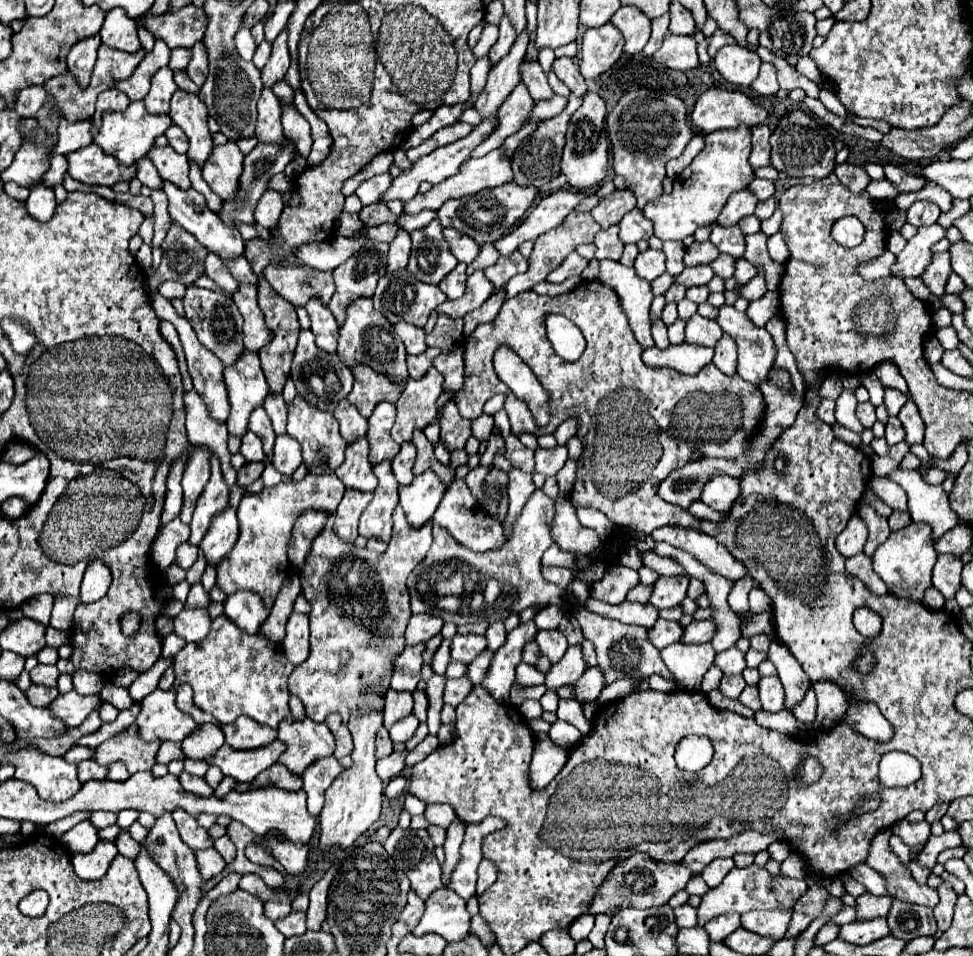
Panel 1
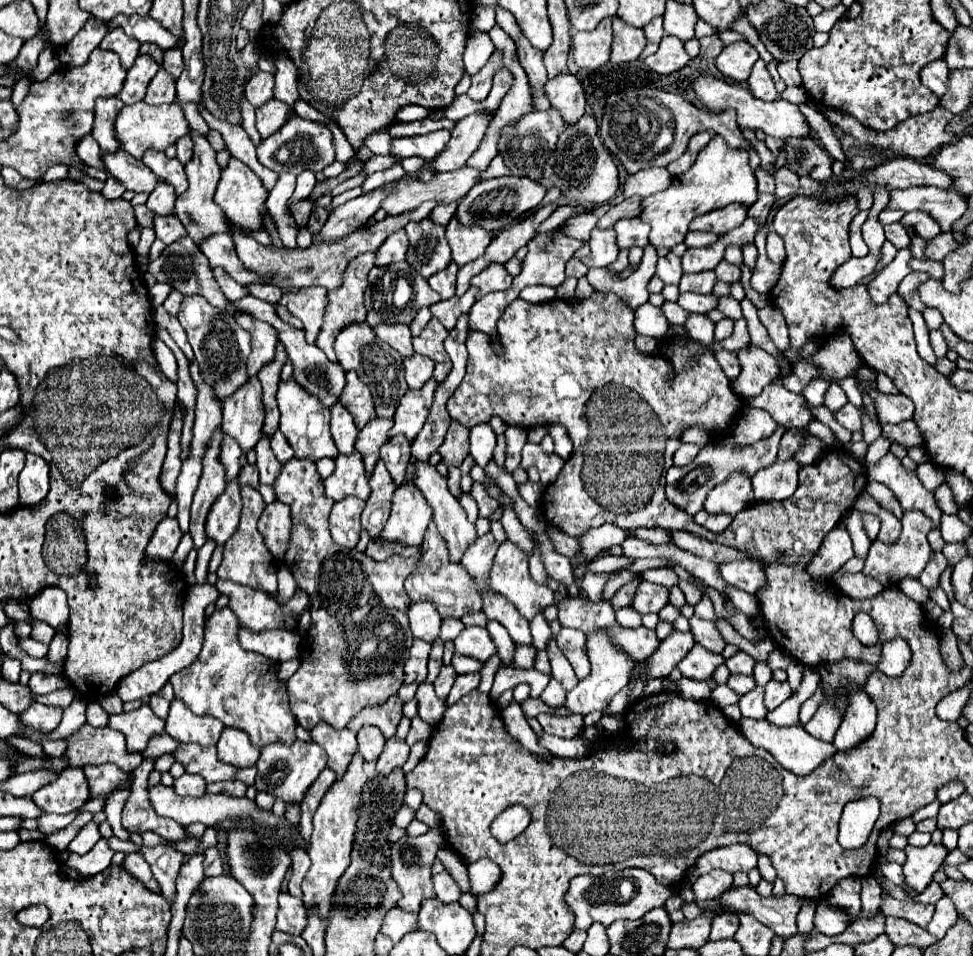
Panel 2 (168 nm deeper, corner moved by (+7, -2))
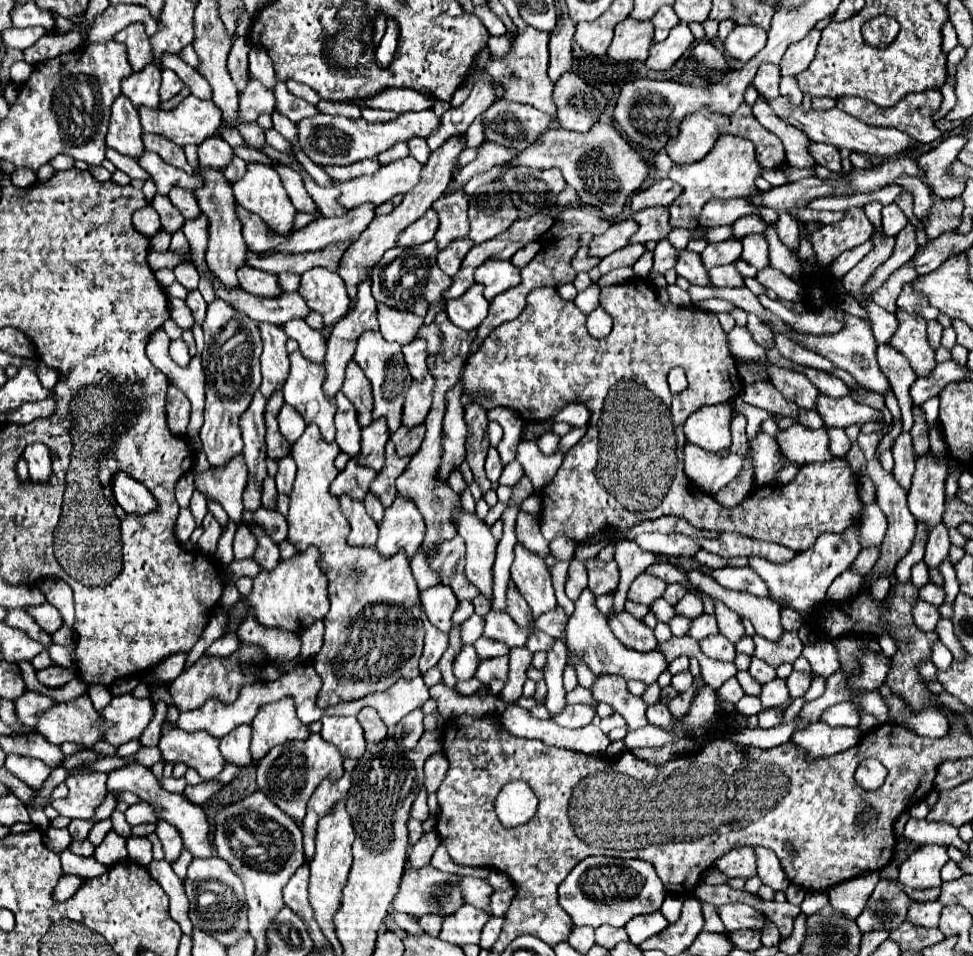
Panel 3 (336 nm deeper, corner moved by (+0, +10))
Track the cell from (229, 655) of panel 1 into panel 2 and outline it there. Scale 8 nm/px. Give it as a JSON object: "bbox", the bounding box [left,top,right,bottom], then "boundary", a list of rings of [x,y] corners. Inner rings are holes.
{"bbox":[171,607,297,747],"boundary":[[[229,607],[217,609],[207,619],[205,643],[199,659],[191,667],[171,677],[175,699],[183,701],[195,715],[213,715],[225,725],[245,731],[251,743],[257,747],[265,747],[277,741],[291,745],[297,739],[297,723],[289,709],[285,683],[277,681],[277,663],[259,653],[245,651],[237,641],[235,621],[237,617]]]}

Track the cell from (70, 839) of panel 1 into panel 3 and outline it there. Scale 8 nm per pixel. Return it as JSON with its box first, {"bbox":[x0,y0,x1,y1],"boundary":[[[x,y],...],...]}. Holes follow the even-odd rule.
{"bbox":[88,819,112,845],"boundary":[[[110,819],[98,821],[98,823],[90,829],[90,833],[88,833],[88,841],[90,841],[92,845],[100,845],[102,839],[104,839],[104,835],[106,835],[110,829],[112,829],[112,821],[110,821]]]}

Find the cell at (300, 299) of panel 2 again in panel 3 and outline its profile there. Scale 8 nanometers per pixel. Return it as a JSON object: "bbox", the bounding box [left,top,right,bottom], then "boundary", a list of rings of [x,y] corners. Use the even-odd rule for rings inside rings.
{"bbox":[298,267,350,327],"boundary":[[[314,267],[302,273],[298,293],[306,299],[310,309],[324,317],[326,327],[334,325],[350,309],[350,297],[336,271]]]}

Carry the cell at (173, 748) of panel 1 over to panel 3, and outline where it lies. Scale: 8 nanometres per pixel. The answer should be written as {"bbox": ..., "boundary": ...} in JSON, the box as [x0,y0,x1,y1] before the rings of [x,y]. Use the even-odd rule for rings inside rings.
{"bbox":[126,801,158,825],"boundary":[[[140,801],[136,805],[130,805],[126,809],[126,821],[130,825],[140,825],[140,823],[156,823],[158,817],[156,817],[156,811],[154,807],[150,807],[150,803],[146,801]]]}

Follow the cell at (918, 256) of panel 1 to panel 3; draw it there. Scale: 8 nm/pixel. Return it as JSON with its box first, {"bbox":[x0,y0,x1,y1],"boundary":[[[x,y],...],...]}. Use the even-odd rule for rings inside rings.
{"bbox":[872,259,918,313],"boundary":[[[914,259],[906,261],[904,265],[900,265],[886,281],[882,287],[878,287],[874,293],[872,293],[872,301],[878,303],[880,307],[884,307],[888,313],[894,313],[894,307],[896,307],[896,299],[902,291],[902,285],[906,281],[914,281],[918,277],[918,273],[914,271]]]}

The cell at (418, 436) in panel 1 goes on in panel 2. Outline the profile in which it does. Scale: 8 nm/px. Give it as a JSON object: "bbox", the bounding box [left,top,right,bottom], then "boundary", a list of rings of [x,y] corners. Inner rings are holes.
{"bbox":[415,463,477,563],"boundary":[[[417,463],[417,479],[415,479],[415,485],[421,489],[421,493],[425,495],[427,503],[429,503],[429,507],[433,509],[433,521],[439,527],[439,533],[443,535],[443,539],[447,541],[447,549],[449,549],[451,561],[453,563],[459,563],[461,557],[463,557],[463,553],[465,553],[465,549],[471,543],[475,543],[475,539],[477,539],[475,525],[467,521],[467,515],[465,515],[463,507],[459,505],[459,501],[447,489],[447,479],[441,477],[433,465]]]}

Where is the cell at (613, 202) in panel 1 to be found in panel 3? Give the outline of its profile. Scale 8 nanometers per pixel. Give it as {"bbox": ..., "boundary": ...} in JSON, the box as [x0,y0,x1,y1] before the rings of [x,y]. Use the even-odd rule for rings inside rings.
{"bbox":[630,179,682,213],"boundary":[[[658,179],[652,187],[638,191],[630,197],[630,211],[636,213],[646,207],[656,207],[656,205],[670,205],[678,195],[682,193],[682,187],[672,183],[670,179]]]}

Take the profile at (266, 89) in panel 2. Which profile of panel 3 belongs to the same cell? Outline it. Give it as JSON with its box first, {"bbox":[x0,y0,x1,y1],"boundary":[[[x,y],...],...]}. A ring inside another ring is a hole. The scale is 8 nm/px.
{"bbox":[240,77,274,121],"boundary":[[[250,77],[248,87],[240,95],[240,115],[246,121],[256,121],[260,113],[274,111],[274,91],[264,87],[258,79]]]}

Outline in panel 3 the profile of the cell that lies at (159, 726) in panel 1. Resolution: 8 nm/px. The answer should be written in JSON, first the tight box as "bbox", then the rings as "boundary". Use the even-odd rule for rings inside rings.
{"bbox":[102,693,154,747],"boundary":[[[130,693],[118,695],[102,711],[102,717],[112,723],[106,741],[114,747],[140,739],[142,731],[154,717],[154,703],[150,699],[134,699]]]}

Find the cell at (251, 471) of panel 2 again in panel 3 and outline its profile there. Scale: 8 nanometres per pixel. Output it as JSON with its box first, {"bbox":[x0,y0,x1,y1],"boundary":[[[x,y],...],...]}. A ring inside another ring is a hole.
{"bbox":[262,475,276,507],"boundary":[[[266,475],[264,485],[262,485],[262,505],[264,507],[276,507],[276,487],[274,487],[274,477]]]}

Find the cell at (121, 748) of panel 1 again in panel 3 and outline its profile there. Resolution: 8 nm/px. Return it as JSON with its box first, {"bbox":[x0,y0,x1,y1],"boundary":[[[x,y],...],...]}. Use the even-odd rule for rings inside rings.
{"bbox":[36,695,110,749],"boundary":[[[88,695],[54,705],[36,723],[36,731],[50,743],[62,745],[70,741],[84,749],[92,749],[98,741],[104,741],[108,729],[110,725],[98,711],[94,711]]]}

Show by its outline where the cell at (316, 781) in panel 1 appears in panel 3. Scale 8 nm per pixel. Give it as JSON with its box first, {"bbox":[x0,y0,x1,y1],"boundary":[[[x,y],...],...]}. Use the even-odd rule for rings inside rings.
{"bbox":[302,773,350,861],"boundary":[[[344,773],[342,779],[324,779],[308,803],[308,813],[302,821],[302,833],[304,833],[304,853],[310,861],[314,857],[314,839],[316,839],[316,823],[322,815],[326,815],[332,805],[342,799],[350,789],[350,773]]]}

